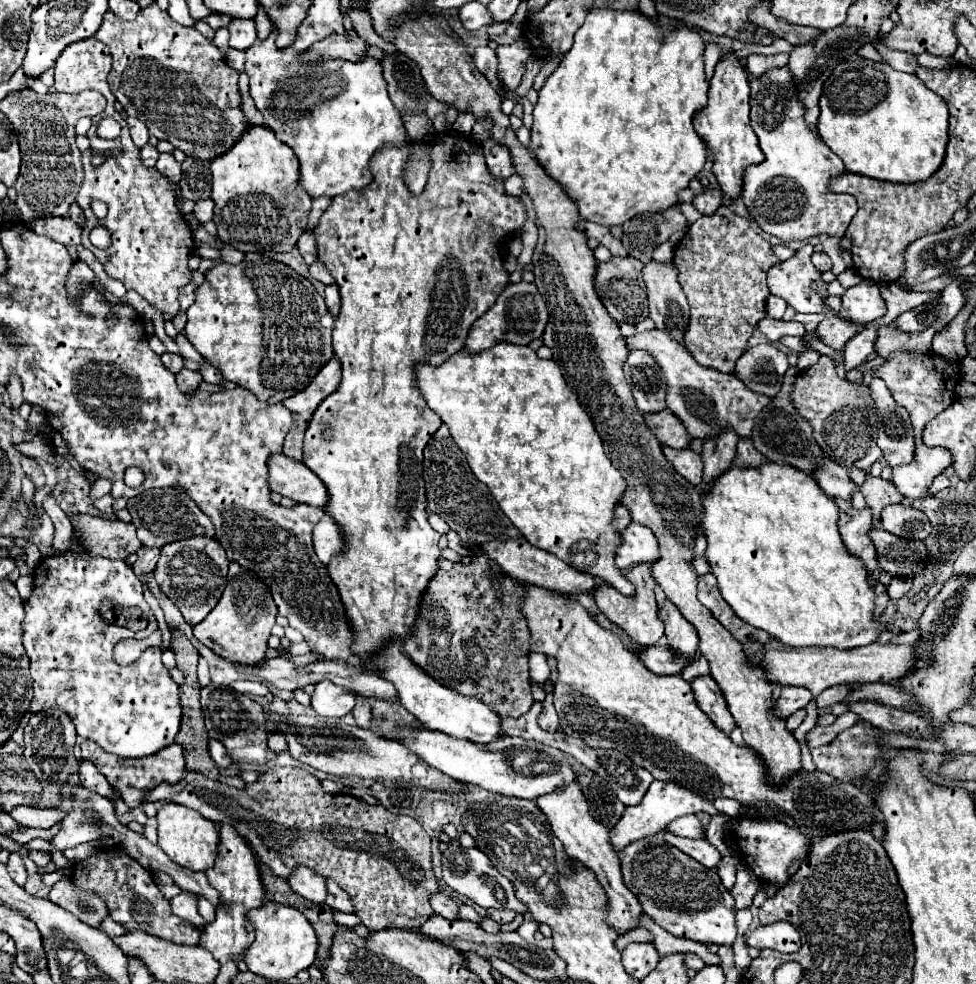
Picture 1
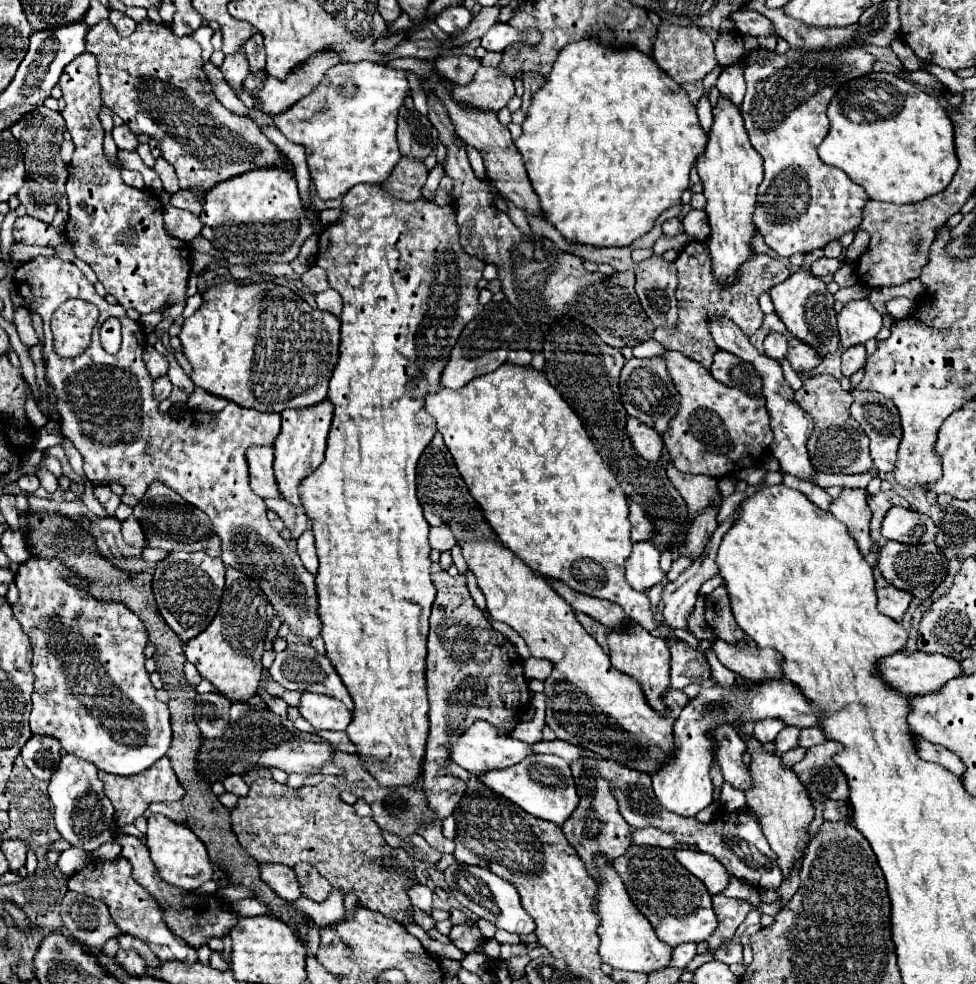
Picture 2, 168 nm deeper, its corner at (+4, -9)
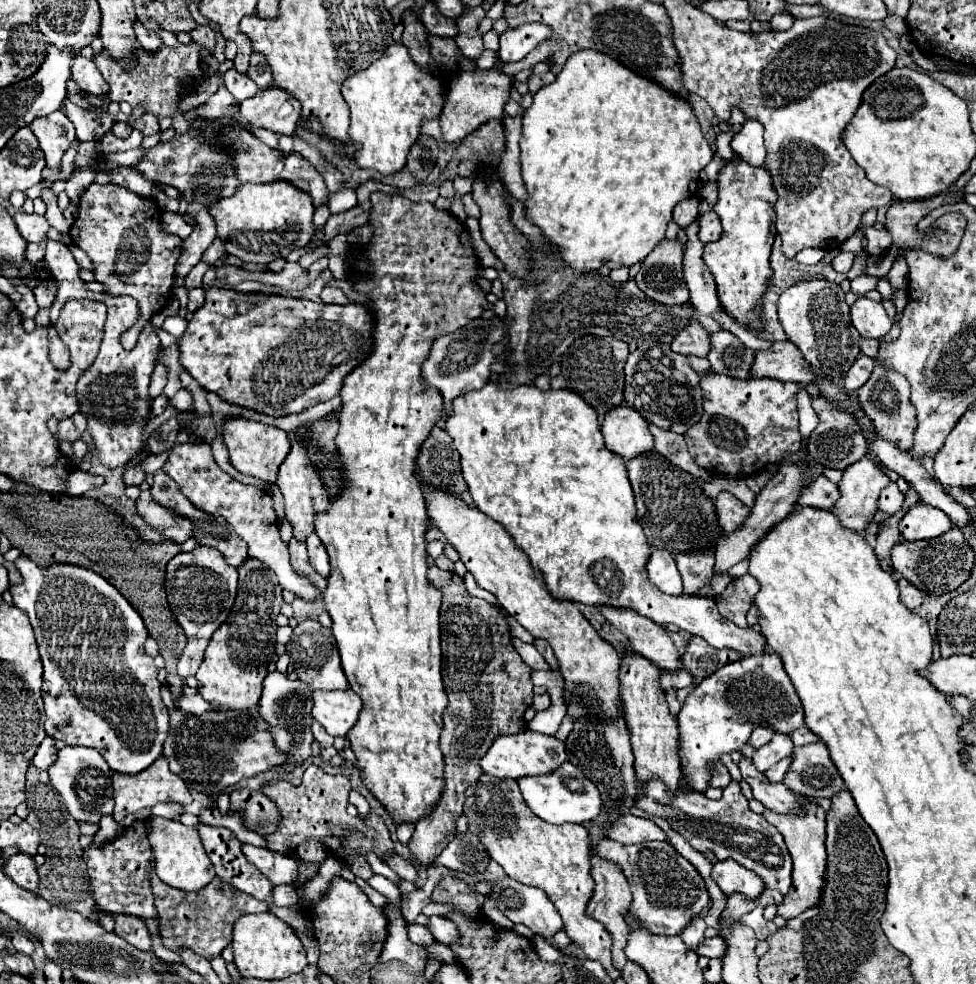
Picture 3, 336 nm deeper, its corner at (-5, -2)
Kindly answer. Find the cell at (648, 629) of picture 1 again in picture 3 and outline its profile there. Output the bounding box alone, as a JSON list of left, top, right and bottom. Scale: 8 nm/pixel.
[621,651,681,791]

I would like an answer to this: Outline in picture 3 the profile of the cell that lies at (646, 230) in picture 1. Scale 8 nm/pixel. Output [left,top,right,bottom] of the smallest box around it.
[673,197,699,227]

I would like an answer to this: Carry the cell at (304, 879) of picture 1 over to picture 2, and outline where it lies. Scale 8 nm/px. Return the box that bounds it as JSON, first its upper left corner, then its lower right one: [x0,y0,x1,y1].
[258,864,300,902]

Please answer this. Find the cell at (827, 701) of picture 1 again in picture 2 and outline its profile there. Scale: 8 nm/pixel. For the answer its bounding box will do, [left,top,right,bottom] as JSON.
[774,726,798,756]

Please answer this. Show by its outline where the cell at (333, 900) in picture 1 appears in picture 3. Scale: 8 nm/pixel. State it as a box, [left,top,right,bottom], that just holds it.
[297,841,327,865]

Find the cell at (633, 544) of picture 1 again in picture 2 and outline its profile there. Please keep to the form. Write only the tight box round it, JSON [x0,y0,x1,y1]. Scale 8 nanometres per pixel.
[626,542,664,592]

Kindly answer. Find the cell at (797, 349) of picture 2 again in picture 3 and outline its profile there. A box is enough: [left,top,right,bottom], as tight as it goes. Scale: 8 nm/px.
[751,339,817,383]

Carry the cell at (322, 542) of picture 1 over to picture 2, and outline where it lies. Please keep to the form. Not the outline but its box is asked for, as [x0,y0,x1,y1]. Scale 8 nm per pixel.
[298,530,318,574]

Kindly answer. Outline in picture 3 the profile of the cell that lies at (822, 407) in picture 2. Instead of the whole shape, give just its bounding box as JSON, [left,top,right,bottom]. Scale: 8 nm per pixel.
[807,395,867,471]

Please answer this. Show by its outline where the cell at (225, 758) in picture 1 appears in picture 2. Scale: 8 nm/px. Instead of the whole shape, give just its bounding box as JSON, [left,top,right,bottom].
[222,774,248,798]

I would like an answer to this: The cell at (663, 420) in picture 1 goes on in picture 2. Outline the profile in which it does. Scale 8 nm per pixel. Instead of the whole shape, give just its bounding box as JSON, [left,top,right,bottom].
[626,418,664,462]

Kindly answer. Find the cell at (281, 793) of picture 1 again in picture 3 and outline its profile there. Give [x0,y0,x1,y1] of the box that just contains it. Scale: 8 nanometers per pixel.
[261,765,397,881]

